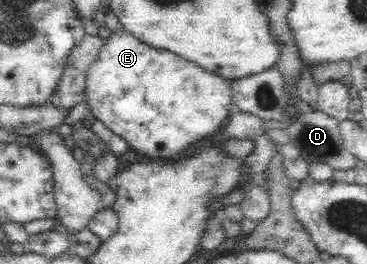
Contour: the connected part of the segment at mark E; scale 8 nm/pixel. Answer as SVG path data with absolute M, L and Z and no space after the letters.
M126 29L112 31L85 75L85 99L93 119L126 139L132 155L170 159L190 145L212 136L229 117L233 105L230 81L166 49L144 43Z

